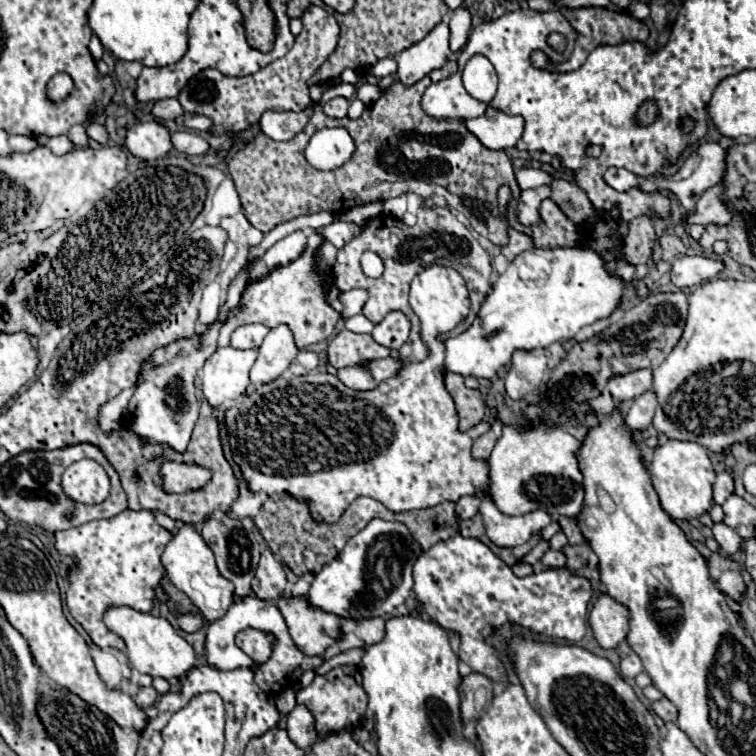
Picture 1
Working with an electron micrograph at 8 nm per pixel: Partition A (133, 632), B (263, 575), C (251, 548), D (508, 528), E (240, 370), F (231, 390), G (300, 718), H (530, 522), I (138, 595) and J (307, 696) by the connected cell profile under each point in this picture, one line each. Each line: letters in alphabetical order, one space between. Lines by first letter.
A
B
C
D H
E F
G
I
J

